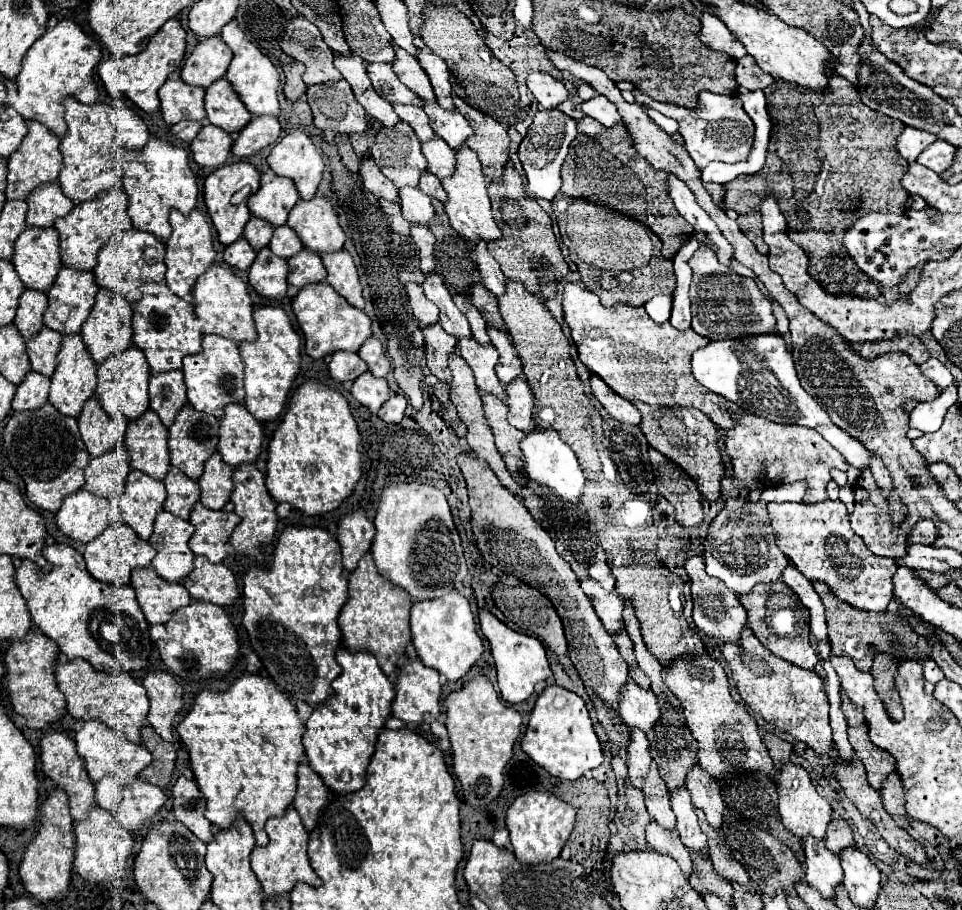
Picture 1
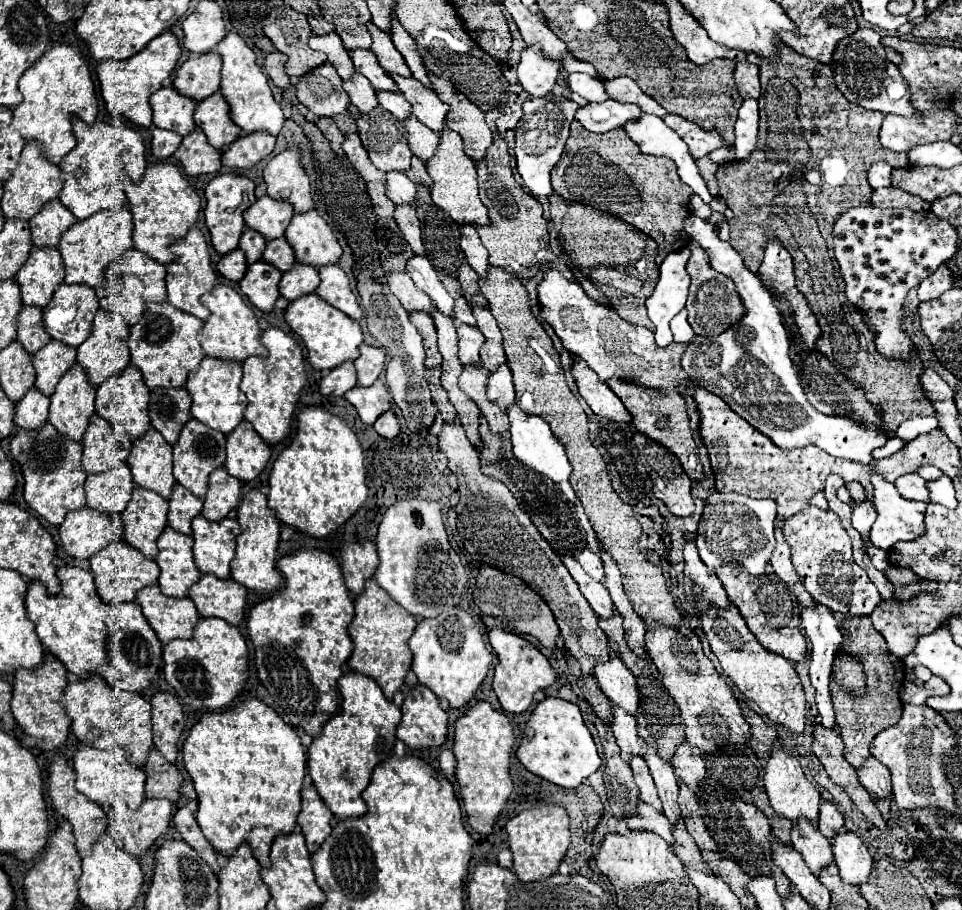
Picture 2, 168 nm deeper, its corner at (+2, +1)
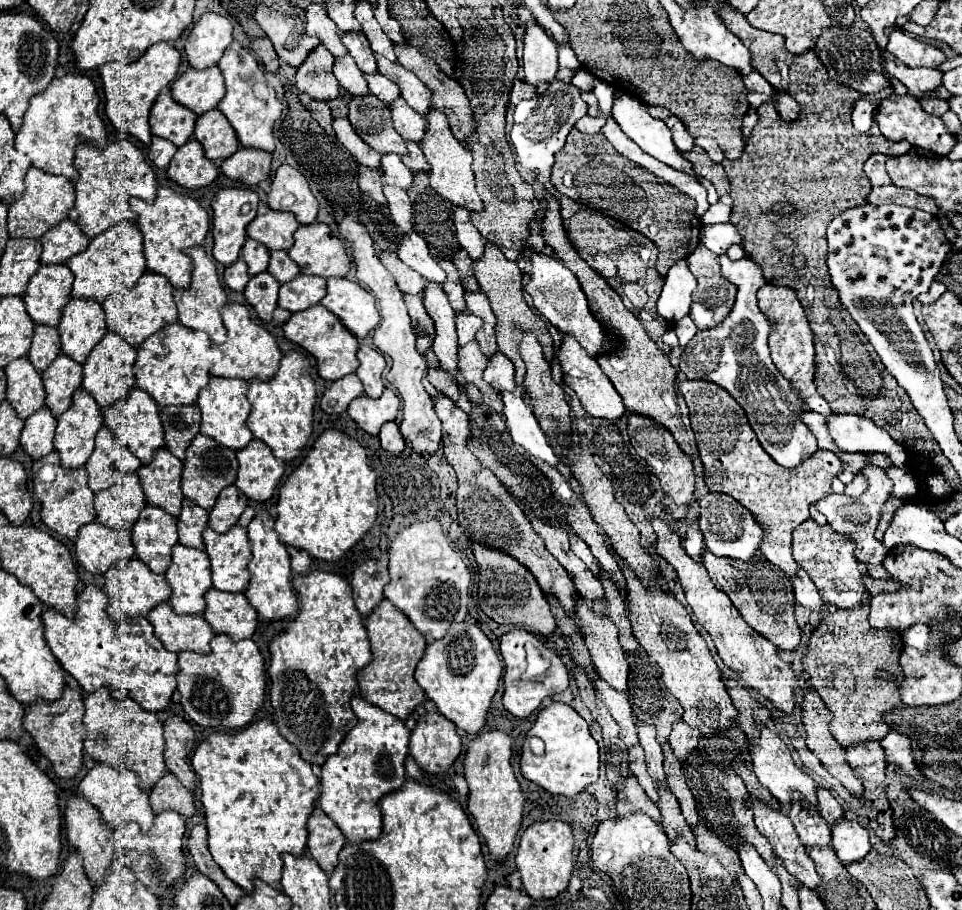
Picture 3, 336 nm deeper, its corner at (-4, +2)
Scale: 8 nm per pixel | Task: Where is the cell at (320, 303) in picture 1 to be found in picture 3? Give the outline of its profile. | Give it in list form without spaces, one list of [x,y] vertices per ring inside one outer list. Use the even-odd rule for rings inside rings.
[[[312,305],[310,309],[306,309],[302,313],[292,313],[292,317],[284,323],[284,335],[290,341],[302,345],[306,351],[310,351],[316,357],[320,377],[326,381],[334,381],[348,373],[354,373],[360,365],[356,359],[356,351],[360,347],[358,337],[354,337],[354,333],[350,333],[342,325],[342,321],[322,305]]]

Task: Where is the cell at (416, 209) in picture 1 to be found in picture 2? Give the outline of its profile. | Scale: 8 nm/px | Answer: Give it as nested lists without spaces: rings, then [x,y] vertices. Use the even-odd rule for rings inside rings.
[[[388,172],[386,174],[386,196],[394,204],[412,204],[416,196],[416,184],[404,172]]]

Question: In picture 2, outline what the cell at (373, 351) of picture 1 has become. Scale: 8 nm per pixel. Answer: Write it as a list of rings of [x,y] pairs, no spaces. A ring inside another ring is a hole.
[[[360,344],[360,356],[354,360],[356,372],[358,372],[358,384],[360,386],[372,386],[386,362],[386,354],[380,348],[368,346],[368,344]]]

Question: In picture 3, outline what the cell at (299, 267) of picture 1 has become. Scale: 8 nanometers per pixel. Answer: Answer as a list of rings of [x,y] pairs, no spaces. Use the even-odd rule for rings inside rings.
[[[298,275],[296,279],[282,283],[278,305],[296,313],[310,305],[316,305],[326,295],[326,279],[318,275]]]

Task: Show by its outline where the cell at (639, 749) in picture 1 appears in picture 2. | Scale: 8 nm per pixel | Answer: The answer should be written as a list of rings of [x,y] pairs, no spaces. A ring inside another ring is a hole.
[[[610,704],[612,710],[612,730],[616,736],[616,742],[620,746],[620,754],[626,762],[630,762],[632,754],[640,754],[642,742],[636,734],[636,718],[624,710],[620,710],[620,706]]]

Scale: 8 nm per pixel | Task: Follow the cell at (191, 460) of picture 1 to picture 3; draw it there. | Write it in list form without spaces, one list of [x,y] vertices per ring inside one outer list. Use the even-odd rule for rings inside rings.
[[[198,433],[194,437],[194,441],[190,443],[190,447],[186,449],[184,469],[182,469],[182,491],[188,499],[198,503],[200,507],[210,509],[214,505],[220,489],[224,489],[226,485],[236,481],[236,471],[238,471],[236,453],[224,445],[218,445],[218,441],[214,441],[210,437],[202,437],[202,433]]]

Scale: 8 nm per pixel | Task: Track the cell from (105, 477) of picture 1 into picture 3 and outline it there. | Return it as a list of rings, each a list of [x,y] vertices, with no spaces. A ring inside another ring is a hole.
[[[124,473],[116,485],[94,493],[96,521],[120,531],[130,531],[144,503],[138,475]]]

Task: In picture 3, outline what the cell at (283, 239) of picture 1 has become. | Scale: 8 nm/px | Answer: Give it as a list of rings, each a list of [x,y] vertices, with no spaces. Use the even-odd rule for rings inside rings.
[[[280,249],[280,251],[270,251],[268,271],[270,271],[274,277],[278,277],[280,283],[286,283],[286,281],[298,277],[298,273],[300,273],[298,265],[296,265],[296,263],[288,257],[288,253],[282,251],[282,249]]]

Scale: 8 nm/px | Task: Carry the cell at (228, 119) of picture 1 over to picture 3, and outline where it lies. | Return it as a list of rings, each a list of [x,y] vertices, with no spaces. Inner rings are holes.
[[[210,109],[208,113],[202,113],[196,119],[194,137],[202,143],[206,157],[210,157],[212,161],[222,161],[236,153],[240,147],[232,125],[218,109]]]

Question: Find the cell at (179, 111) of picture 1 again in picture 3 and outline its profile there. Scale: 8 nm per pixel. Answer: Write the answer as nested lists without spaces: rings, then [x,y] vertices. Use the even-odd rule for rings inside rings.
[[[168,93],[158,95],[150,113],[152,133],[158,137],[166,137],[174,145],[184,145],[192,133],[196,123],[196,113],[184,105],[178,105]]]

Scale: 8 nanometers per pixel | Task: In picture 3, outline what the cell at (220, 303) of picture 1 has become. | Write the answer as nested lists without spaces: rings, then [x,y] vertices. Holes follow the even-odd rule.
[[[228,301],[226,305],[220,307],[220,315],[224,319],[228,339],[220,345],[212,343],[214,361],[212,361],[210,373],[218,375],[218,377],[238,377],[238,379],[244,379],[244,381],[250,381],[254,377],[270,379],[276,373],[280,357],[282,357],[274,335],[268,333],[262,325],[254,323],[252,317],[250,317],[248,307],[242,305],[242,303]]]

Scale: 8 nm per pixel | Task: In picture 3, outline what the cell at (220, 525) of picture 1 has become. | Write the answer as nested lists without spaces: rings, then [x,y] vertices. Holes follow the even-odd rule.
[[[232,525],[226,533],[216,533],[206,527],[202,531],[206,553],[212,563],[212,583],[220,591],[242,593],[250,573],[246,569],[250,561],[250,541],[246,529]]]

